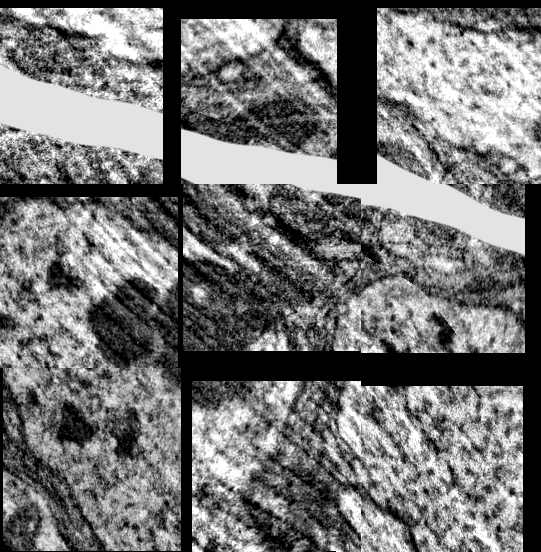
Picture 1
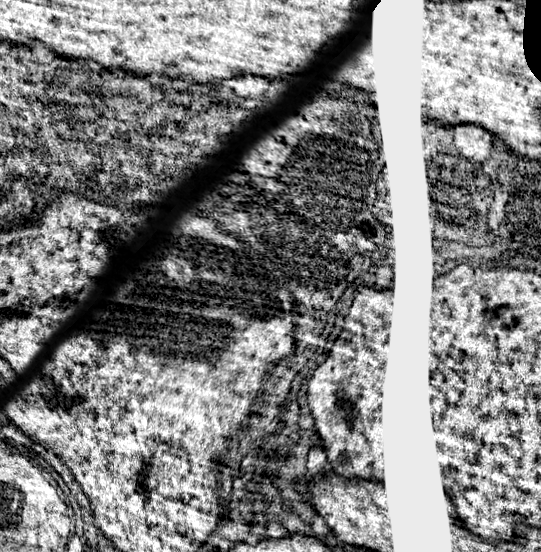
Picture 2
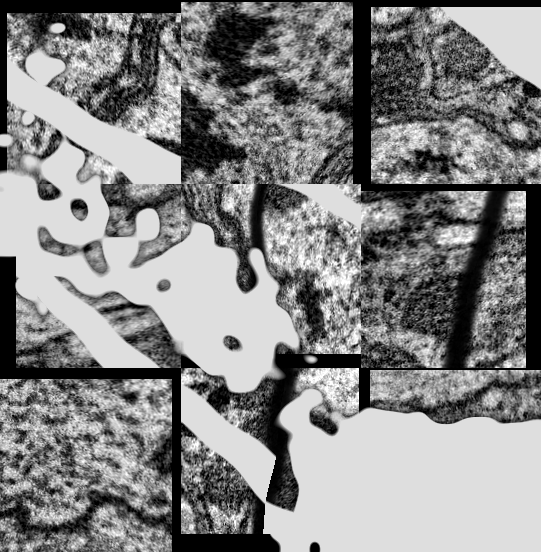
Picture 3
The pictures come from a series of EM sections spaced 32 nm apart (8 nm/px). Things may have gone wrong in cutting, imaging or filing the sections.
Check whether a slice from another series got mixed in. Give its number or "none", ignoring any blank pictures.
none

